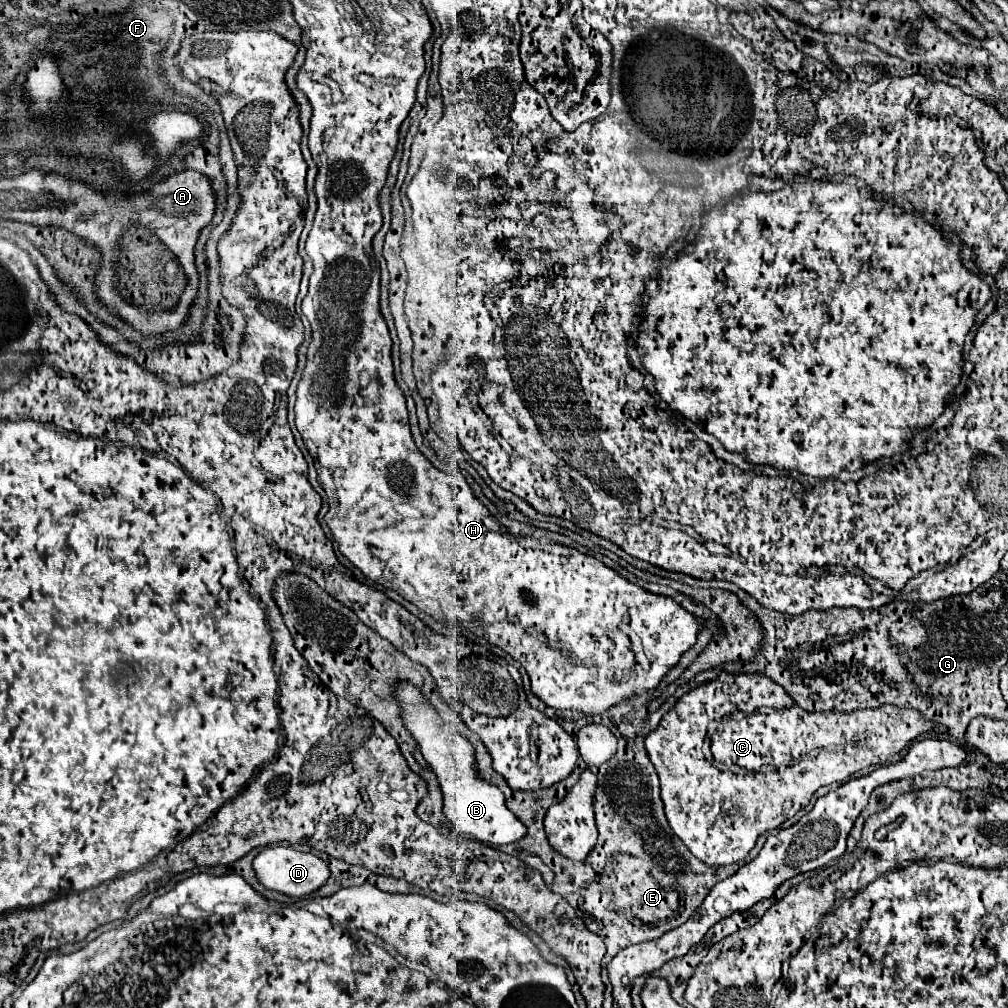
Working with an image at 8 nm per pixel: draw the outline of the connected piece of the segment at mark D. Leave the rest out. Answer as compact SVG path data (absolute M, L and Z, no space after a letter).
M283 845L263 849L255 857L253 869L255 869L257 879L267 889L273 889L273 891L279 891L279 893L285 893L285 895L293 895L293 897L301 897L301 895L309 895L309 893L317 891L331 877L327 863L323 859L319 859L317 855L295 851L295 849L283 847Z

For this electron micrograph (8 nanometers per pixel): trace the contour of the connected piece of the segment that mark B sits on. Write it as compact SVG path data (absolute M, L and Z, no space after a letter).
M401 685L397 689L397 699L401 703L405 727L409 729L409 733L413 733L425 761L439 779L445 797L445 815L455 825L455 829L489 845L505 845L521 839L525 835L525 825L505 807L503 793L491 783L485 783L477 777L477 771L473 769L471 743L463 735L459 735L449 723L441 721L435 709L425 701L425 697L421 697L421 693L413 685Z

